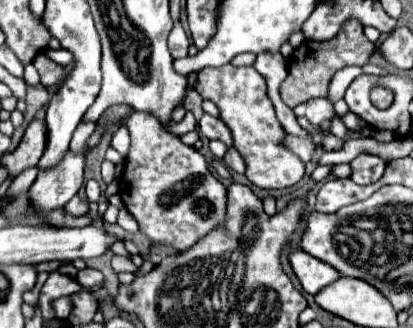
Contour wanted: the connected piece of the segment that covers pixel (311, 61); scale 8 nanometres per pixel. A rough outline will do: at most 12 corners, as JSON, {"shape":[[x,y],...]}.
{"shape":[[354,19],[330,41],[304,41],[280,85],[296,107],[328,97],[332,75],[364,67],[376,45]]}

